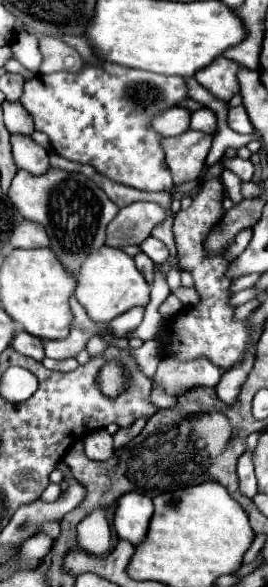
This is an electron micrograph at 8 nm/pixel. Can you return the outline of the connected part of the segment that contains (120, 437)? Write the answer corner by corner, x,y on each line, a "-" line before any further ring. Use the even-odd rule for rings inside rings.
139,419
139,423
137,425
133,425
133,427
121,427
115,435
113,435
113,439
115,439
115,449
119,449
119,447
123,447
125,443
129,443
135,435
139,435
139,431
145,427
145,423
147,423
147,419

